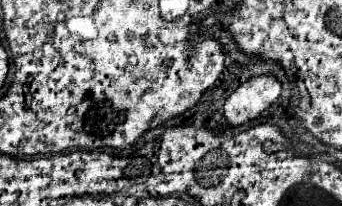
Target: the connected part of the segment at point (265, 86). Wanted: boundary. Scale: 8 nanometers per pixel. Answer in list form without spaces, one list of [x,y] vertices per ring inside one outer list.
[[[272,75],[252,77],[242,83],[224,103],[224,117],[230,127],[260,117],[280,95],[280,81]]]

